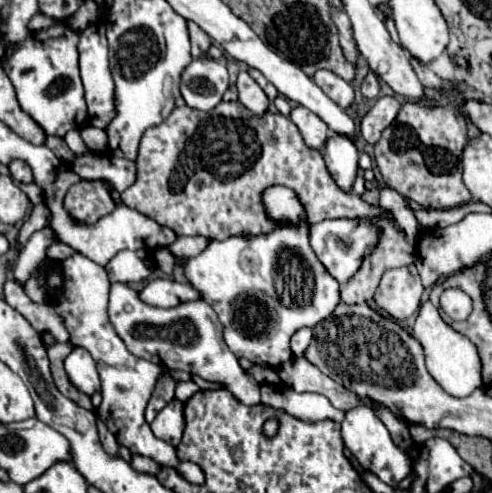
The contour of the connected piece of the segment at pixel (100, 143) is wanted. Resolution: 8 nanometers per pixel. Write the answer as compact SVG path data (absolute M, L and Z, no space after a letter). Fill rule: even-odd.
M83 127L81 137L83 137L85 145L89 147L89 151L93 151L93 153L105 153L107 151L107 133L103 129Z

